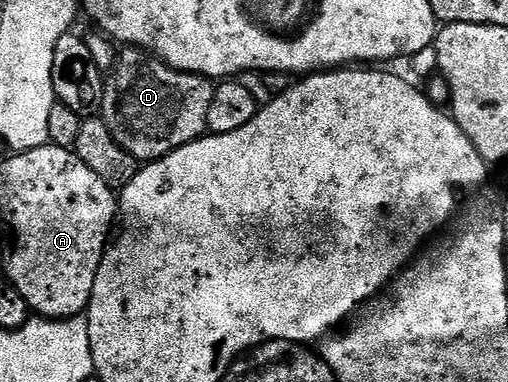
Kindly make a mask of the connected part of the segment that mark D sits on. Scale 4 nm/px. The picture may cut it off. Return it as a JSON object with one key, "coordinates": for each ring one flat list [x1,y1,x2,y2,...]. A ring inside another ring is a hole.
{"coordinates":[[127,47,118,54,114,72,106,78,101,116,109,131,113,131,113,139,117,139,117,143,121,143,121,147,125,147,125,151,129,151,136,161,160,161,165,155,198,141,207,133,209,103,213,103,214,90,215,85,208,78,198,77,195,73,182,73,144,50]]}

